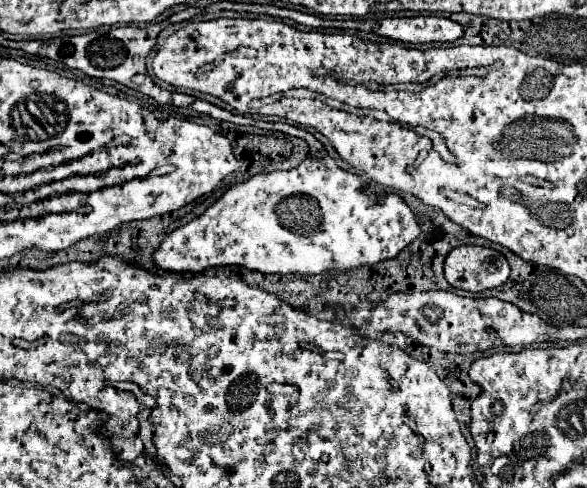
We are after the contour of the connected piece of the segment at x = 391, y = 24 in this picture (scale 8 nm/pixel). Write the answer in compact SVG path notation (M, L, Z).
M437 16L383 18L377 22L375 32L379 36L409 44L455 42L463 36L463 26L449 18L437 18Z

